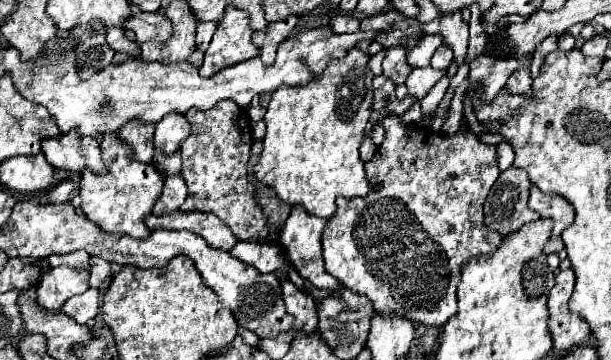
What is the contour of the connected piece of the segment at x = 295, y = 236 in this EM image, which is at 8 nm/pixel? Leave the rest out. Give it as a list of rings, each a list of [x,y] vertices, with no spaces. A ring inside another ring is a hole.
[[[294,208],[282,228],[282,244],[288,252],[288,258],[292,260],[296,272],[304,278],[304,280],[310,280],[316,288],[320,290],[328,290],[328,292],[336,292],[340,288],[340,282],[330,276],[324,268],[324,260],[322,260],[322,230],[326,226],[326,220],[324,218],[316,218],[316,216],[308,216],[308,212],[304,212],[304,208]]]

